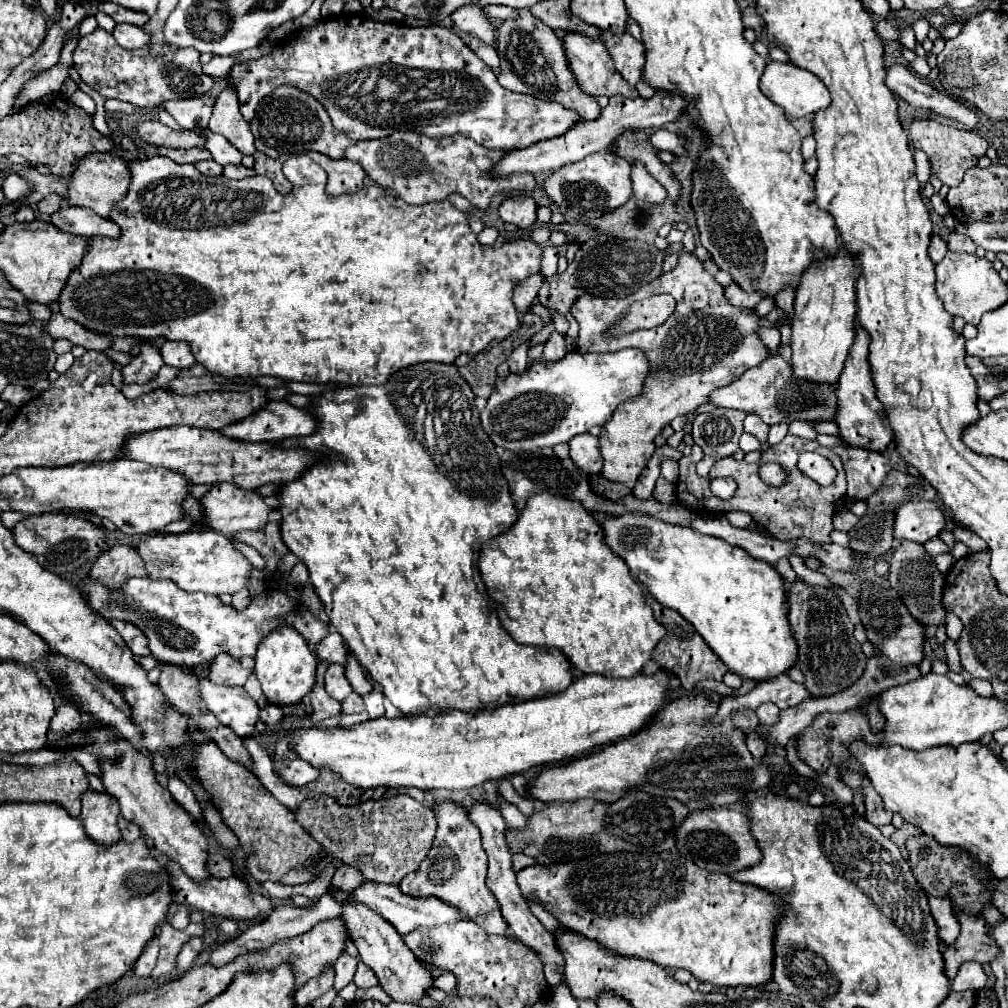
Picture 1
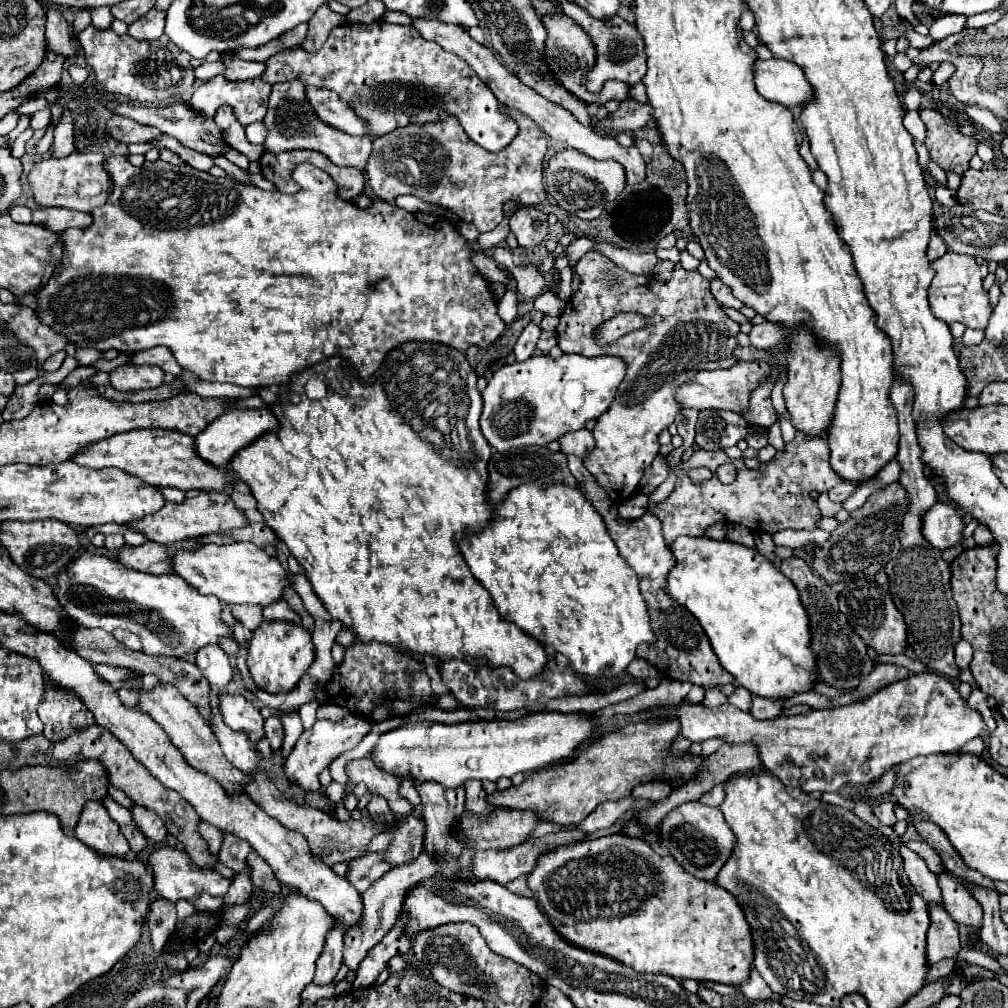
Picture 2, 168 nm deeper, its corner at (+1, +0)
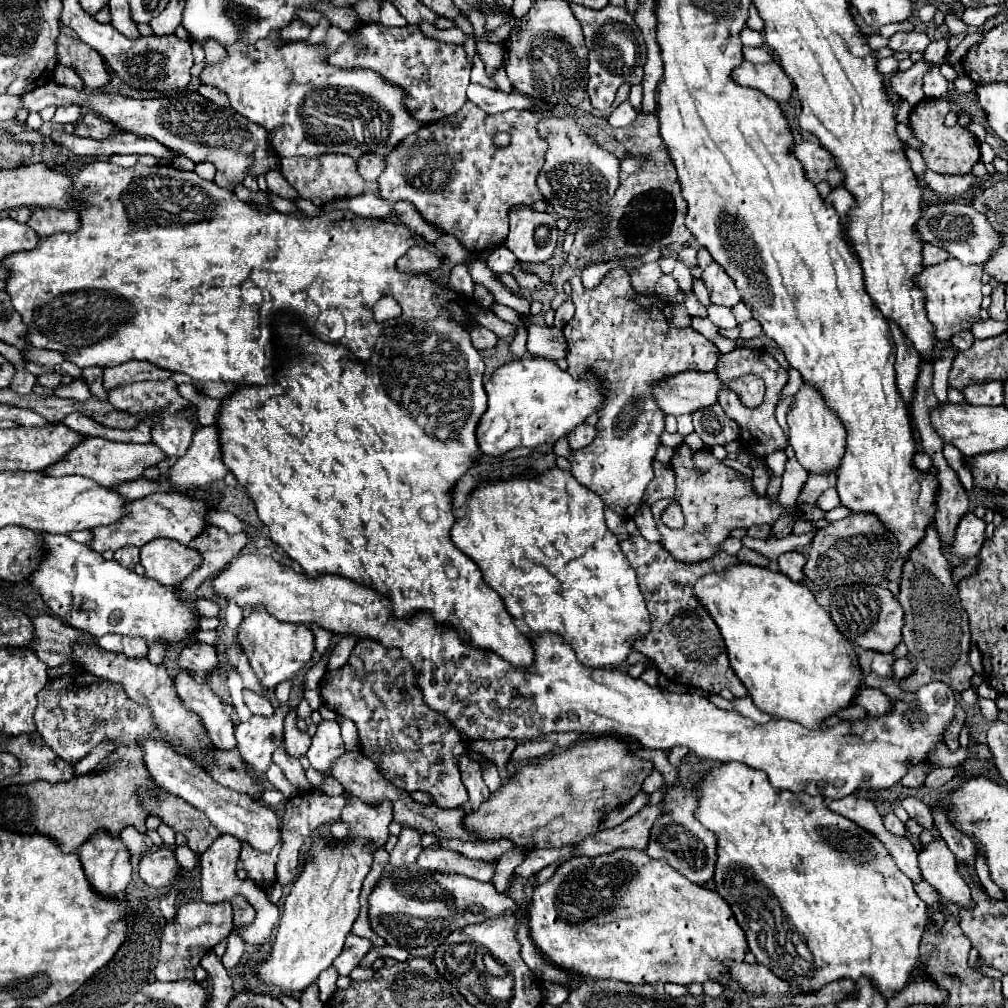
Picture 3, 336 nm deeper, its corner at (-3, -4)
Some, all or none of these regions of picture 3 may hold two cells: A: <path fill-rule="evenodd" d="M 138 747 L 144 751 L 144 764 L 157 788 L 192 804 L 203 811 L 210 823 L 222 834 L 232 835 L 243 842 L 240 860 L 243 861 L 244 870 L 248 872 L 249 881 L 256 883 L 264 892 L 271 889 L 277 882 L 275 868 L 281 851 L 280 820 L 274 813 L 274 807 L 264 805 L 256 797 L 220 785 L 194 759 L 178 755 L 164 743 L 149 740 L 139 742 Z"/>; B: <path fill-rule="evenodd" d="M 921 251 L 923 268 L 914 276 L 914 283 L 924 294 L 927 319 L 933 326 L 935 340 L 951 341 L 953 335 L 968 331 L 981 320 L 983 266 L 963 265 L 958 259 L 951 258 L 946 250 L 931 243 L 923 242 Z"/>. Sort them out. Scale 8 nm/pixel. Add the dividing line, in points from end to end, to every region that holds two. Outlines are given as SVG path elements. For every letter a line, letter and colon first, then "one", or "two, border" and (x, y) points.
A: two, border (243, 842), (247, 842), (258, 850), (263, 851), (270, 850), (277, 843), (280, 844)
B: two, border (950, 258), (948, 257), (941, 262), (923, 267)

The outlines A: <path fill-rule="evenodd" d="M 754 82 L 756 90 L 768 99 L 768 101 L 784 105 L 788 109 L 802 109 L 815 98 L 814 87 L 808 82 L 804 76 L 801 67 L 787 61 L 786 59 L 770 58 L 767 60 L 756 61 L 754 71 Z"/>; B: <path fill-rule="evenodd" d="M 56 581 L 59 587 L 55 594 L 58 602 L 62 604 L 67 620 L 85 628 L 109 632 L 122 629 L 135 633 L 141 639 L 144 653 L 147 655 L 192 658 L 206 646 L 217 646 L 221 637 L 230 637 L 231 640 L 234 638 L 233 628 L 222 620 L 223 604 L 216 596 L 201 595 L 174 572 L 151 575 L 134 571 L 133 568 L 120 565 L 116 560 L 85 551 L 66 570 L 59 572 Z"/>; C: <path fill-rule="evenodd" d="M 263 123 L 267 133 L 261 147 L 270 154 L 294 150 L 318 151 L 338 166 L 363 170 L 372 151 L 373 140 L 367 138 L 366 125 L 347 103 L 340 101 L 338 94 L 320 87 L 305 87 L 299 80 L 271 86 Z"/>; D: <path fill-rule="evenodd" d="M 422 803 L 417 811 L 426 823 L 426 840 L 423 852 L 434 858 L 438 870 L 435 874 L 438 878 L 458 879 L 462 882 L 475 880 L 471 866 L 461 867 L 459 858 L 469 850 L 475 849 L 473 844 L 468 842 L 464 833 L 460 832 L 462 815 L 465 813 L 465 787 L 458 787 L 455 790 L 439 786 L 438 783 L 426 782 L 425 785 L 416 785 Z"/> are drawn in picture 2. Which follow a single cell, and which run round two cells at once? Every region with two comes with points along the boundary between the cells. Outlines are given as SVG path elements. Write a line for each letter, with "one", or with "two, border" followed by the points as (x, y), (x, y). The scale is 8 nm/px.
A: one
B: one
C: two, border (305, 87), (307, 101), (315, 113), (325, 122), (350, 134), (366, 136)
D: one

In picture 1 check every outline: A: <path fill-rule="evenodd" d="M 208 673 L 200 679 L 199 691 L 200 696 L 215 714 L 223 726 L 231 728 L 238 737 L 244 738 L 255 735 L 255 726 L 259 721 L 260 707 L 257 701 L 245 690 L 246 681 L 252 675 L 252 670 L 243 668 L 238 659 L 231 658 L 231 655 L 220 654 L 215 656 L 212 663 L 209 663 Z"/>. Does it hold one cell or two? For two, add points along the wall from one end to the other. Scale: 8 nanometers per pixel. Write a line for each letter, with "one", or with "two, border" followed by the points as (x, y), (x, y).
A: two, border (204, 675), (215, 683), (242, 686)

